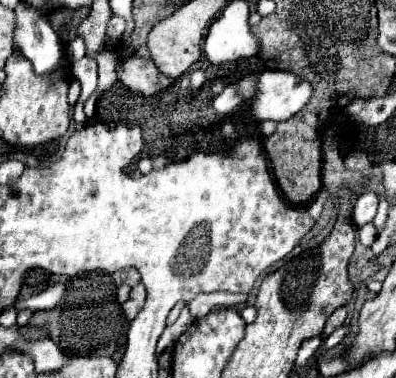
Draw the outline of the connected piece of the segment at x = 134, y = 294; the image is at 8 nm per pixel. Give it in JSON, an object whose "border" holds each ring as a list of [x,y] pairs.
{"border":[[[139,283],[139,285],[135,285],[135,287],[131,289],[129,299],[121,305],[121,307],[123,307],[123,313],[125,313],[125,317],[127,317],[127,321],[133,321],[133,319],[135,319],[135,315],[137,315],[139,309],[143,307],[143,303],[145,303],[145,289],[143,289],[143,285]]]}

